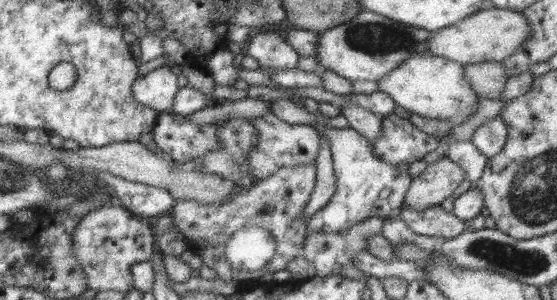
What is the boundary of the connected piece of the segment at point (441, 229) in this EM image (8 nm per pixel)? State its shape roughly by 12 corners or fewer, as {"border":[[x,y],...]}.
{"border":[[439,205],[401,206],[396,220],[415,234],[443,240],[466,230],[464,221]]}

